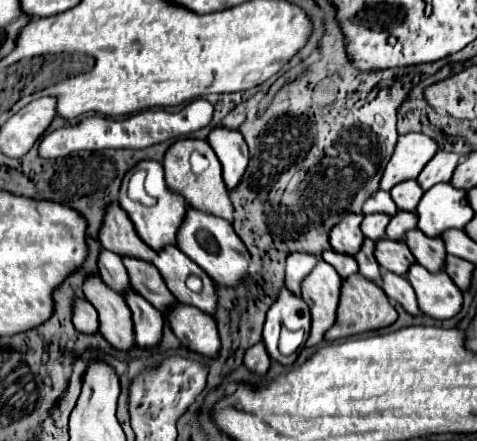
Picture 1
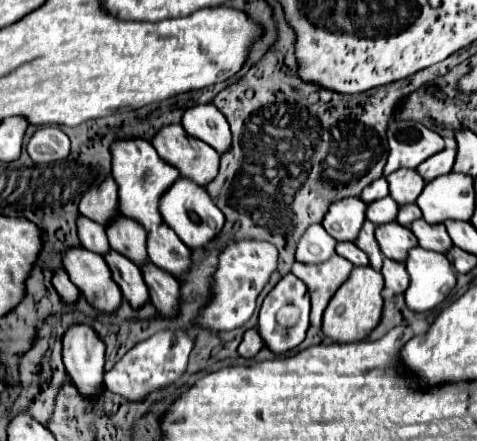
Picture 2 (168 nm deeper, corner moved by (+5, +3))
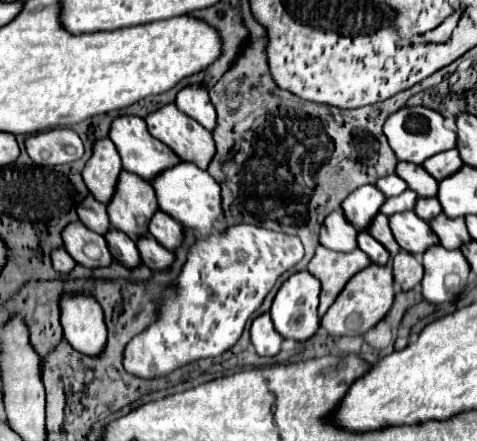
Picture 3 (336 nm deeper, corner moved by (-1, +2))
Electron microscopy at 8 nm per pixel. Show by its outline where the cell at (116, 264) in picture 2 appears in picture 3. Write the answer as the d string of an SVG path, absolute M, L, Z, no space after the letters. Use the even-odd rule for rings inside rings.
M111 229L105 239L107 239L107 245L109 245L109 251L111 251L113 259L121 261L127 269L135 269L135 267L141 265L137 245L135 245L135 241L127 239L127 235L121 235L121 231Z

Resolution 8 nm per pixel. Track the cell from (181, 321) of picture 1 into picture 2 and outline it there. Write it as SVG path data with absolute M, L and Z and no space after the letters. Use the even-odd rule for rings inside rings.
M145 262L145 266L141 266L143 272L143 280L149 288L149 298L155 304L157 312L161 314L177 314L177 306L179 306L179 282L173 274L169 274L167 270L161 270L159 266L153 266L153 262Z

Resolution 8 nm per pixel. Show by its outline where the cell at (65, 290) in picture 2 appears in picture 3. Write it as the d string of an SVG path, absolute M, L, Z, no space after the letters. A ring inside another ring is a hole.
M55 249L51 253L51 261L53 261L53 269L57 273L71 273L75 267L75 261L71 259L71 255L67 255L65 249Z

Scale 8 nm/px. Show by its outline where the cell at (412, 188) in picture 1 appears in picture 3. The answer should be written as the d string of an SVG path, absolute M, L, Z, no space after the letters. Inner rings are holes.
M397 163L397 175L407 183L407 189L415 191L419 197L435 197L437 181L421 165Z

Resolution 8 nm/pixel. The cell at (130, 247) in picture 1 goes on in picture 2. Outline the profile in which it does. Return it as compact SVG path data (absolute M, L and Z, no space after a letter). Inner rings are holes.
M111 176L105 178L93 190L89 190L81 198L81 204L79 204L81 214L85 214L87 218L91 218L95 222L101 222L103 226L113 218L113 214L117 214L117 208L119 208L117 184Z

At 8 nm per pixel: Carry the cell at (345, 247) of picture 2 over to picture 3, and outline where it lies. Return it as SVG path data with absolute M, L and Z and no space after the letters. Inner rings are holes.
M359 231L357 245L371 259L371 263L375 263L375 265L385 265L387 263L389 253L385 251L385 247L379 245L375 239L371 239L371 235L367 235L365 231Z

